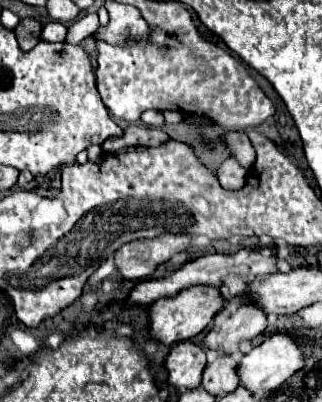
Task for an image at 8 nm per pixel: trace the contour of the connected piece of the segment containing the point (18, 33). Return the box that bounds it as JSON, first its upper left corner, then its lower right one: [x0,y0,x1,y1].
[15,19,41,51]

